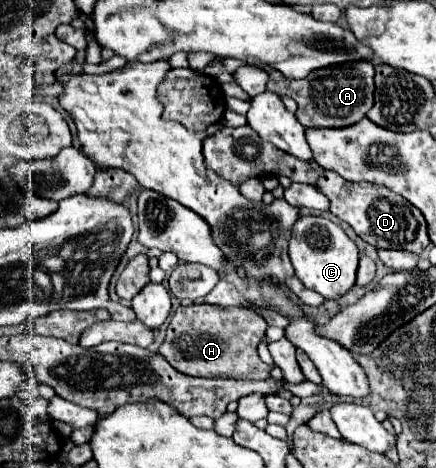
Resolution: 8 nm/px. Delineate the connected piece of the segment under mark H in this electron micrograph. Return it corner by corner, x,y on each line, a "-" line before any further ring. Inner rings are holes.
191,305
179,307
167,327
167,337
159,347
159,355
169,361
179,373
191,377
233,377
233,379
269,379
271,367
257,355
257,345
267,329
265,319
255,311
243,311
239,307
217,305
-
181,309
187,309
185,313

